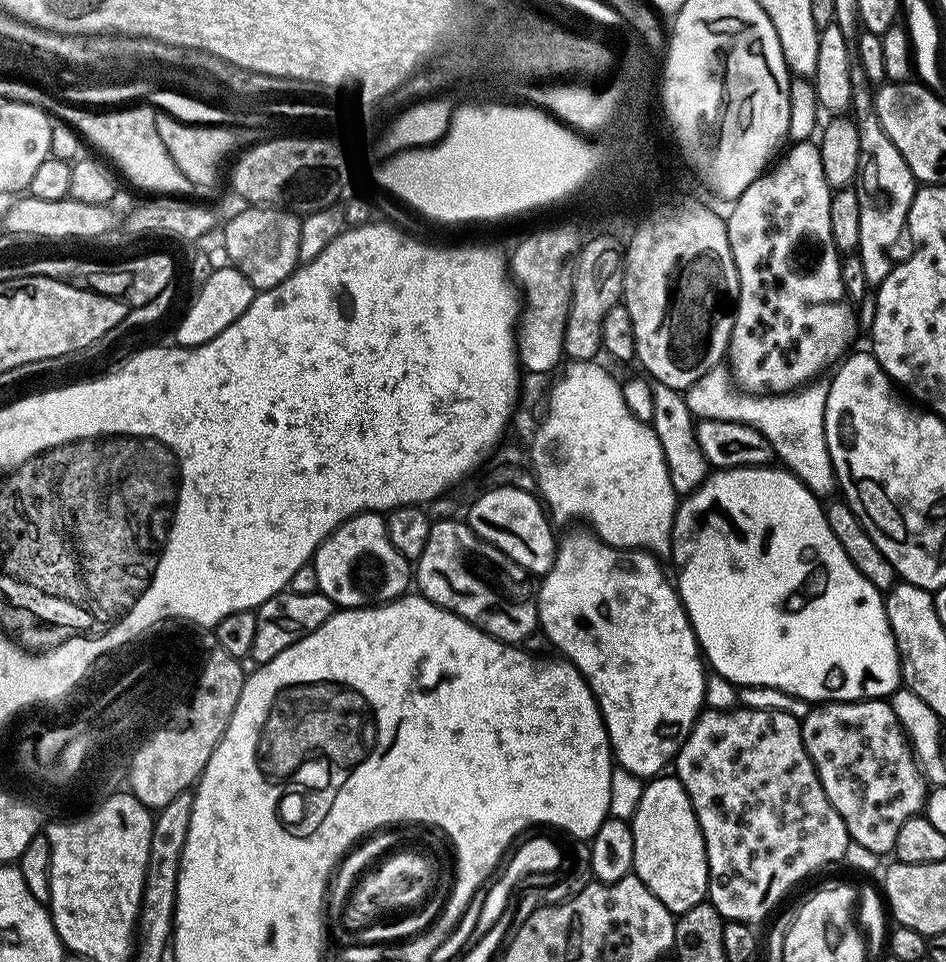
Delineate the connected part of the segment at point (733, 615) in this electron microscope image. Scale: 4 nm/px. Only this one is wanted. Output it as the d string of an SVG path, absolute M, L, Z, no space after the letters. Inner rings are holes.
M765 466L762 468L722 468L713 471L706 477L704 484L698 486L688 496L683 497L679 501L676 510L676 521L672 527L672 555L671 563L676 563L676 576L674 572L674 584L680 593L680 601L684 603L684 609L688 611L688 620L692 624L692 629L696 635L696 640L700 643L700 651L707 663L720 676L725 676L732 684L753 684L756 688L777 688L780 692L789 692L792 696L797 696L800 700L808 700L807 702L827 702L829 700L883 700L891 697L897 688L901 687L900 678L900 655L896 649L894 642L894 634L890 630L890 622L886 618L886 610L884 609L884 596L870 582L866 582L866 578L862 578L862 574L858 574L858 570L854 566L854 562L850 562L850 558L846 558L846 550L842 550L842 542L838 542L838 538L834 538L834 530L830 530L830 522L825 505L816 497L803 482L797 478L792 472L783 466Z

